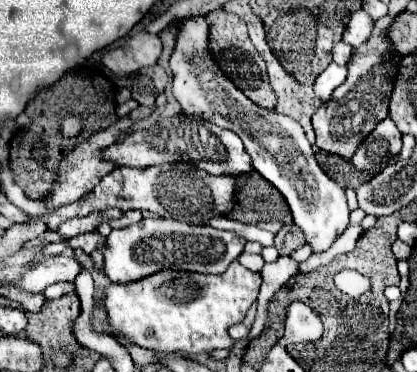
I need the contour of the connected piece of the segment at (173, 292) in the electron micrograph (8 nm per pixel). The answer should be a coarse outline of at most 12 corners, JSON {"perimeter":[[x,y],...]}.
{"perimeter":[[162,270],[104,290],[110,332],[230,350],[260,274]]}

